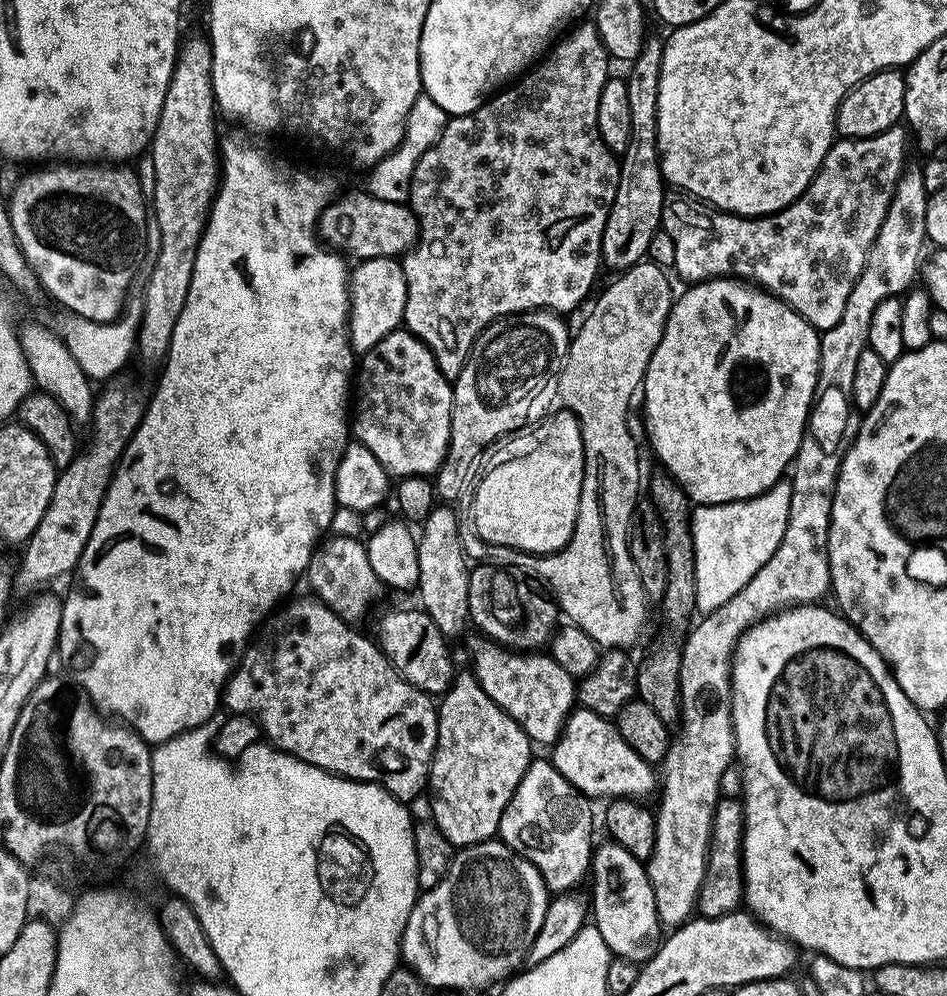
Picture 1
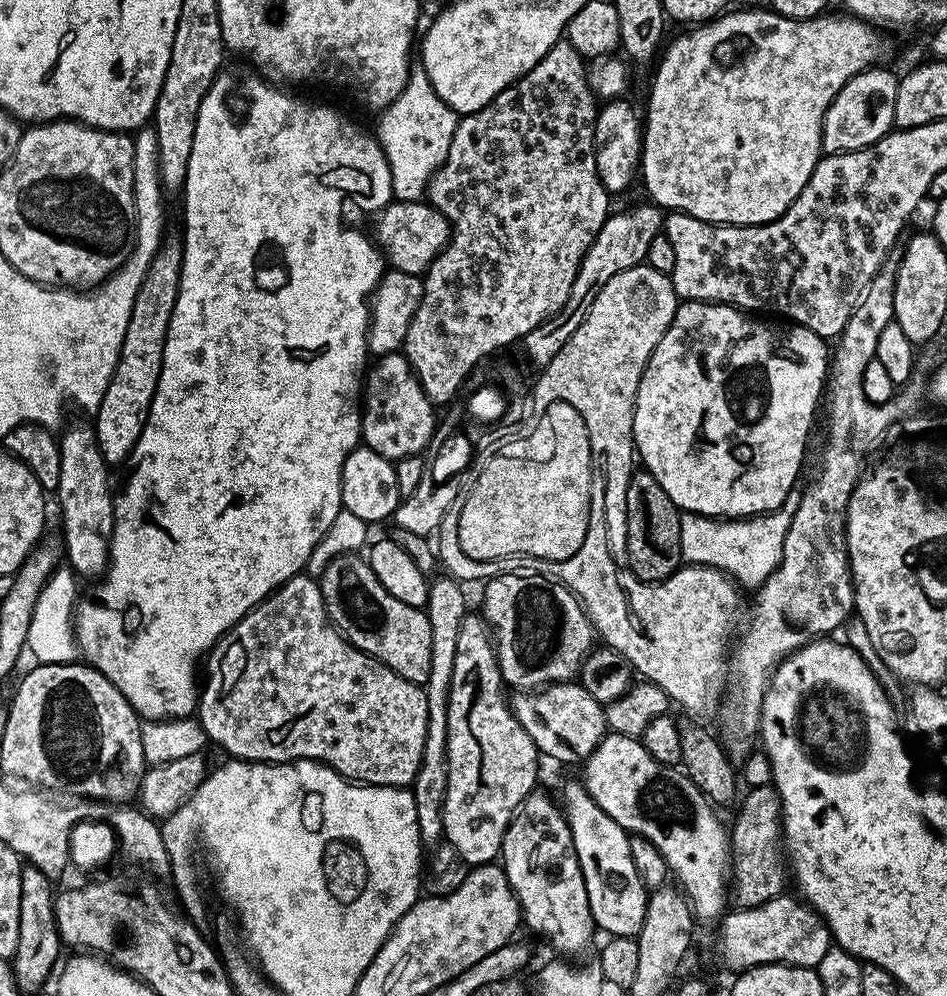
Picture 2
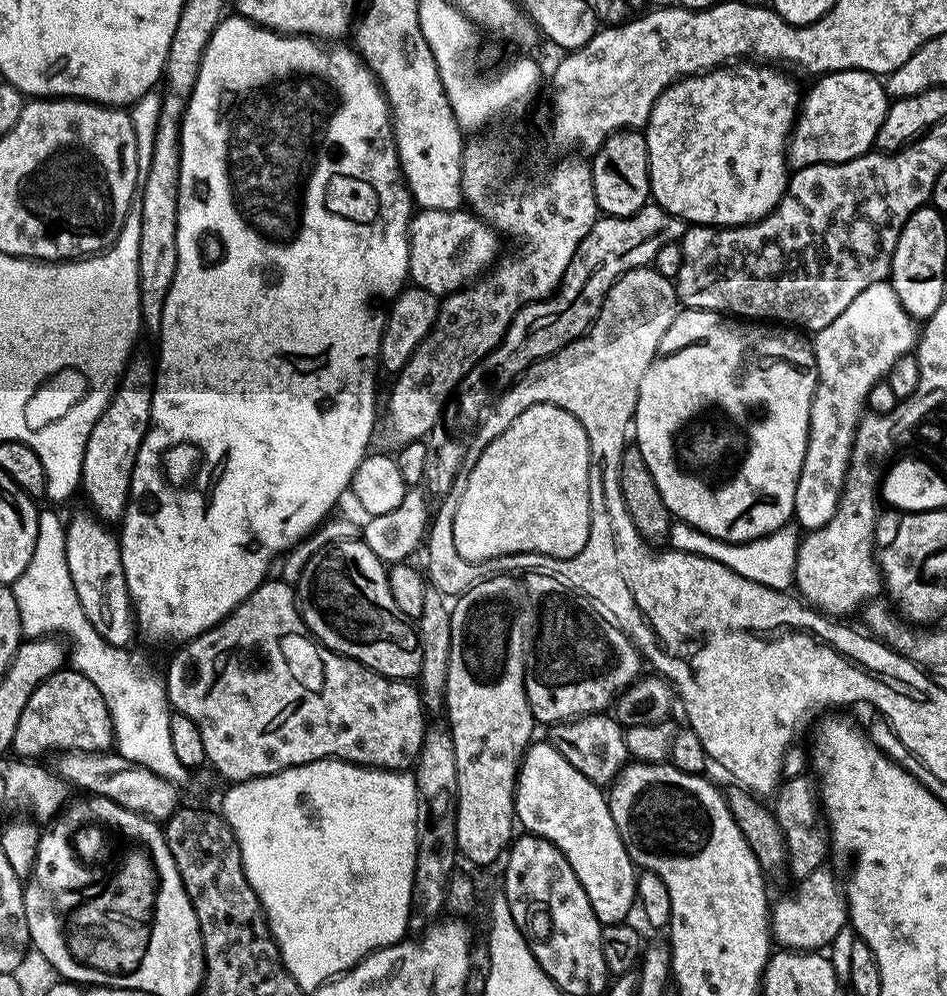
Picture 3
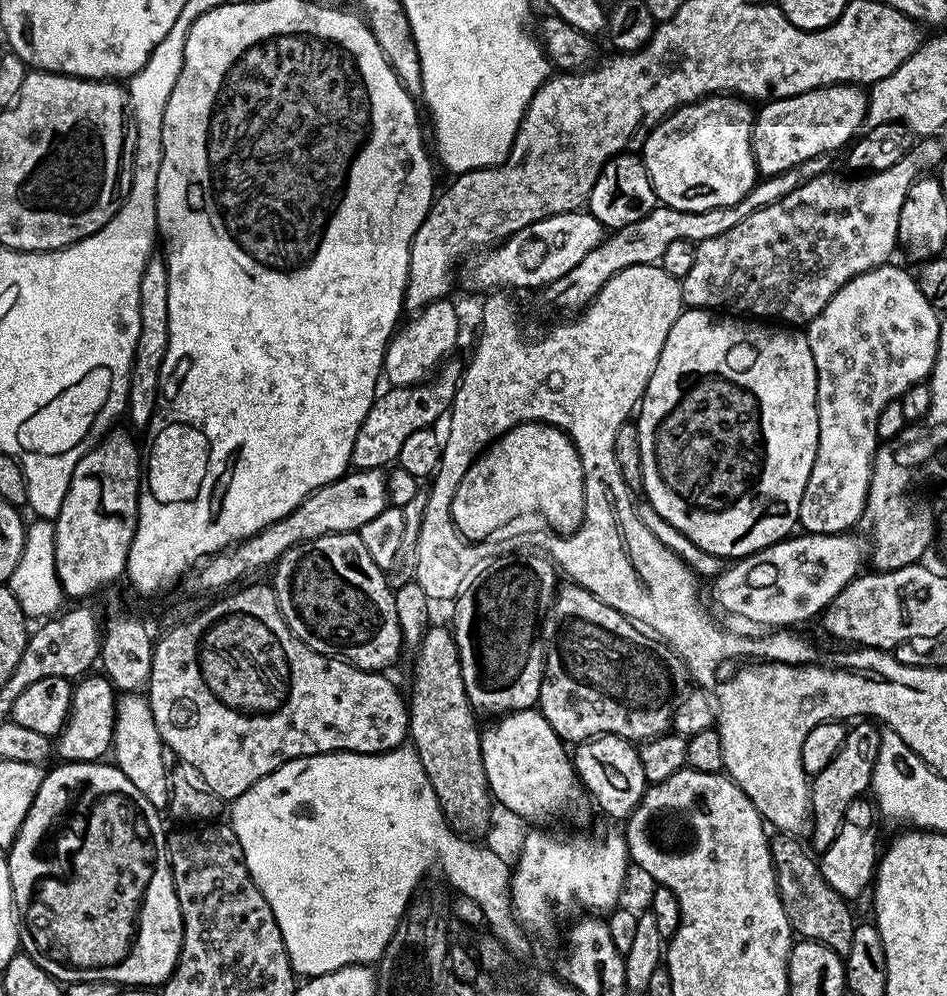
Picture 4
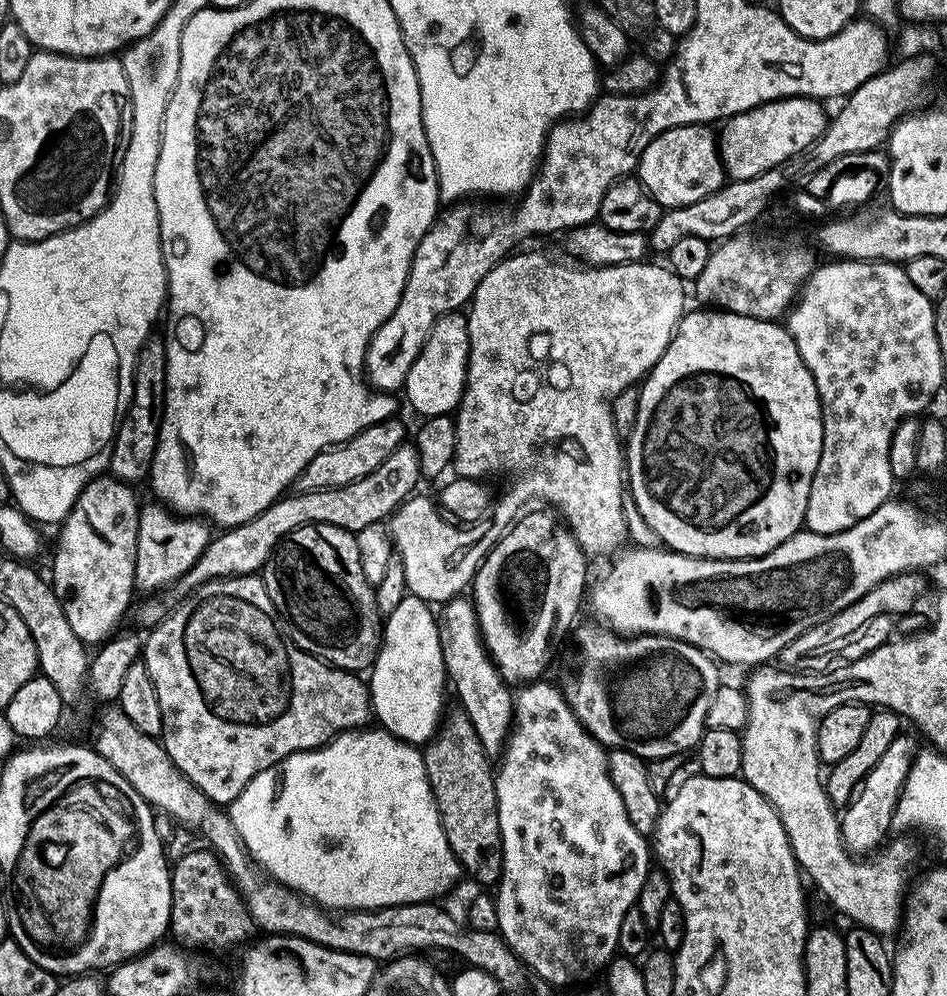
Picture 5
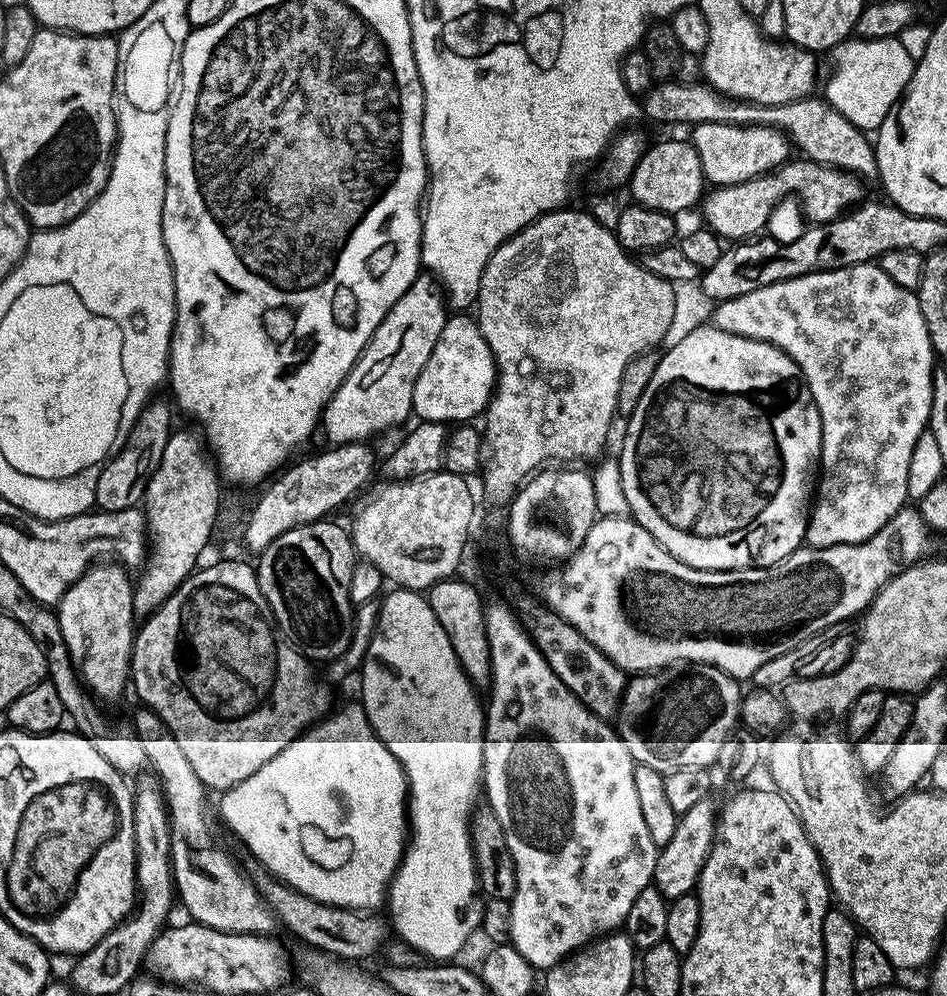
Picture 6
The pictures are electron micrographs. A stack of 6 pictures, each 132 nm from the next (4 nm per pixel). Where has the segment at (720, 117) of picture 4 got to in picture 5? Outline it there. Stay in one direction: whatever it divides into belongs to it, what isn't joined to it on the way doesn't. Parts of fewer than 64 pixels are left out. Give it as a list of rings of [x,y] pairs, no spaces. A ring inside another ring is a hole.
[[[687,124],[666,130],[642,150],[642,158],[638,169],[638,179],[644,188],[655,200],[660,203],[661,209],[667,210],[686,206],[690,202],[698,202],[698,198],[706,198],[714,194],[726,183],[726,169],[720,154],[718,136],[707,124]]]

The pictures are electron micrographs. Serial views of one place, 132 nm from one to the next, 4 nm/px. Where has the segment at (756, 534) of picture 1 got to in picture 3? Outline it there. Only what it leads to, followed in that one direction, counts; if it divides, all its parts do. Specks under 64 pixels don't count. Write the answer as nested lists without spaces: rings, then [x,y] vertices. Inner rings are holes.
[[[676,522],[668,531],[667,543],[675,551],[698,554],[702,558],[722,562],[722,566],[729,568],[735,576],[750,578],[750,582],[758,582],[762,586],[770,586],[774,590],[782,592],[793,587],[796,578],[796,559],[798,558],[801,539],[801,529],[792,522],[783,524],[778,530],[745,544],[722,542],[694,526]]]

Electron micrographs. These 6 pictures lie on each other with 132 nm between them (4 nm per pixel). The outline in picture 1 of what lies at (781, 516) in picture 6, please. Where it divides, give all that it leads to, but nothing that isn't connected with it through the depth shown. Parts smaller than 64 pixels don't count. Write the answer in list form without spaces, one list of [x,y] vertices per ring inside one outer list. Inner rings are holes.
[[[720,276],[717,280],[703,280],[701,284],[694,284],[685,287],[685,289],[685,292],[682,293],[681,296],[679,293],[679,295],[675,297],[672,309],[668,315],[668,321],[664,327],[662,338],[650,358],[647,370],[644,371],[644,383],[642,385],[642,397],[644,396],[644,428],[648,431],[648,440],[652,443],[652,448],[656,451],[657,458],[664,463],[663,471],[671,476],[673,480],[677,480],[677,482],[680,483],[680,489],[684,491],[693,505],[729,504],[735,500],[749,500],[773,488],[777,482],[782,479],[785,473],[789,471],[792,461],[796,459],[796,451],[802,442],[802,434],[804,433],[804,427],[808,421],[808,411],[812,409],[812,400],[816,396],[816,379],[818,378],[818,370],[820,369],[820,332],[813,328],[812,325],[806,323],[789,304],[784,304],[777,296],[773,296],[771,292],[765,290],[763,287],[753,286],[751,283],[739,278]]]

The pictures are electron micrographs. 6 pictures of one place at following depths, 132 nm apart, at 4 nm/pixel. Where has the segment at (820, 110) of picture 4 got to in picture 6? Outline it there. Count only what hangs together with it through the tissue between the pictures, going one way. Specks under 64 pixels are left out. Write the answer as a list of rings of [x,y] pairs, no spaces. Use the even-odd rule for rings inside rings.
[[[706,122],[695,125],[691,132],[690,143],[702,164],[704,179],[712,186],[744,183],[779,168],[790,156],[789,137],[770,126]]]

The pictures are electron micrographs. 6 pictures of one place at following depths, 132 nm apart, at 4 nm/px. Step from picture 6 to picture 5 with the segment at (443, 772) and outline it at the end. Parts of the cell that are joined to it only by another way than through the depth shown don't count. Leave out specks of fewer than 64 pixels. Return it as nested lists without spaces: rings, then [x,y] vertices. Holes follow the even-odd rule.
[[[405,595],[383,621],[380,649],[370,669],[372,711],[379,727],[399,740],[417,746],[427,744],[436,735],[446,711],[446,673],[442,646],[438,642],[437,619],[437,613],[428,601]]]

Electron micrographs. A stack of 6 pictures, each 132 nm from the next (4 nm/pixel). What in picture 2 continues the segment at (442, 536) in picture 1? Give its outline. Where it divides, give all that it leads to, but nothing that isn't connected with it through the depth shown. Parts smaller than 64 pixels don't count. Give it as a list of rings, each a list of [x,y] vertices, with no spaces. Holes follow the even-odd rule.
[[[440,574],[428,586],[426,611],[430,622],[430,678],[423,685],[424,697],[428,699],[426,746],[422,746],[422,762],[418,766],[415,782],[410,785],[418,814],[420,843],[424,846],[441,843],[444,834],[444,799],[448,781],[448,695],[454,674],[454,653],[458,650],[458,630],[466,615],[464,592],[460,588],[463,588],[461,581],[453,580],[447,574]]]

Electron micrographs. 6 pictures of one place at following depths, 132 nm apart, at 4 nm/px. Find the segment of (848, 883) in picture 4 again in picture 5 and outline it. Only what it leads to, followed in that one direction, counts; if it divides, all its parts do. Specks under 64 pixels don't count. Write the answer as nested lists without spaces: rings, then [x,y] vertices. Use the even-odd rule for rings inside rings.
[[[902,734],[898,738],[894,738],[894,742],[890,742],[890,746],[886,750],[886,754],[882,754],[878,766],[874,766],[874,770],[870,770],[870,774],[866,774],[864,783],[856,789],[855,796],[848,801],[843,809],[840,816],[840,833],[849,852],[872,854],[889,839],[889,837],[887,838],[888,832],[893,831],[894,810],[898,806],[902,786],[910,774],[912,760],[918,751],[917,737],[913,736]]]

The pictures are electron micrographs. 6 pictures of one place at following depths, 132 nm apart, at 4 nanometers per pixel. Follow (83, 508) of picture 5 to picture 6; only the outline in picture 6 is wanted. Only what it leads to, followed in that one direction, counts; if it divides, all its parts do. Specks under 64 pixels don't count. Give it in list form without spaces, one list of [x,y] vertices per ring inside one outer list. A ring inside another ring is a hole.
[[[97,562],[66,590],[56,617],[79,679],[97,701],[116,700],[130,684],[134,624],[133,581],[115,562]]]

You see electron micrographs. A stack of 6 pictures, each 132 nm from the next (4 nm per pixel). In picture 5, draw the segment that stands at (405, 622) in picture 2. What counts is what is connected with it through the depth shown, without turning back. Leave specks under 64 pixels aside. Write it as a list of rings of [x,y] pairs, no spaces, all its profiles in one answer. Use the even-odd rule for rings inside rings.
[[[307,524],[298,530],[294,530],[286,539],[280,541],[280,544],[272,552],[272,556],[264,563],[262,569],[262,579],[266,590],[270,594],[270,602],[274,602],[276,613],[280,615],[284,622],[285,629],[289,638],[298,645],[303,652],[309,652],[312,656],[324,660],[327,664],[334,665],[335,668],[345,668],[348,672],[357,674],[371,669],[372,664],[376,661],[376,655],[380,649],[382,639],[382,615],[376,605],[376,589],[373,585],[366,582],[366,574],[362,574],[362,558],[358,558],[358,542],[355,535],[346,530],[342,530],[338,526],[330,526],[329,524]]]

